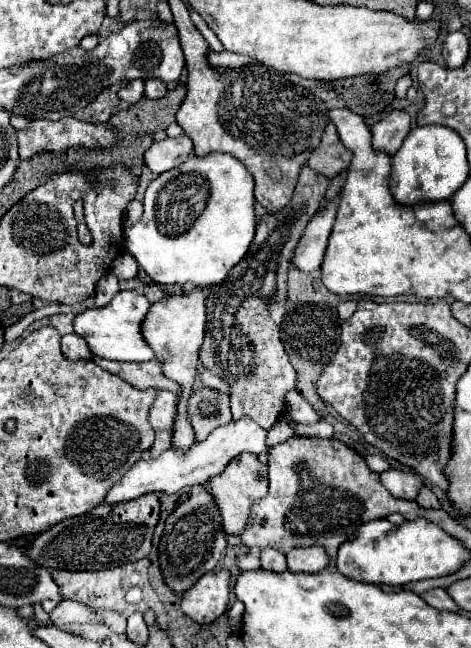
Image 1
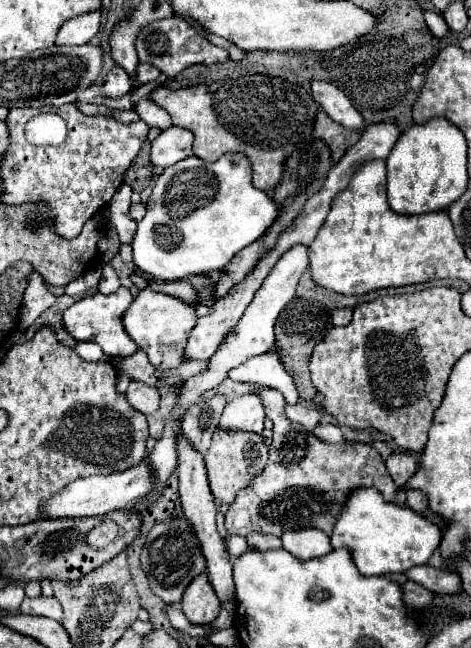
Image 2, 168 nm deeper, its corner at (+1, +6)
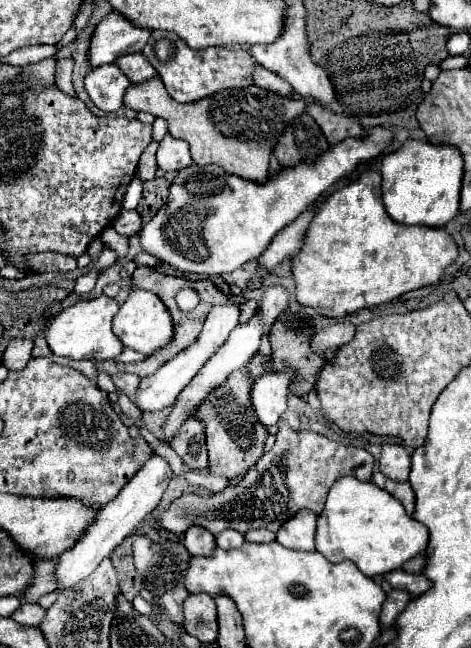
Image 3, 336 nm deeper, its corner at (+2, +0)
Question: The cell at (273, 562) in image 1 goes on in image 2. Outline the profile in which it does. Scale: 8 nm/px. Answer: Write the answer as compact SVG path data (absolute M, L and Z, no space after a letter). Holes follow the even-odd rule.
M250 533L248 545L250 545L250 549L256 549L256 551L270 551L270 549L280 549L282 541L278 537L272 537L272 535Z

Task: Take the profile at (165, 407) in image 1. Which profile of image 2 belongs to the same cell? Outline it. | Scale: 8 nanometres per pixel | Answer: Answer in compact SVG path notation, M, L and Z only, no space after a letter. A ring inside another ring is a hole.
M130 381L128 391L126 391L126 399L134 409L142 411L144 415L156 413L158 407L160 407L158 389L150 387L150 385L144 385L144 383L138 383L138 381Z

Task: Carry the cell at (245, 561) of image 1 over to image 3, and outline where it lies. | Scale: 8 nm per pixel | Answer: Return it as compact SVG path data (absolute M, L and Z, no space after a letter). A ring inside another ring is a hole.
M227 529L227 531L221 531L219 535L215 535L215 541L217 541L217 547L221 547L221 549L233 549L233 547L241 547L241 543L245 539L239 531Z

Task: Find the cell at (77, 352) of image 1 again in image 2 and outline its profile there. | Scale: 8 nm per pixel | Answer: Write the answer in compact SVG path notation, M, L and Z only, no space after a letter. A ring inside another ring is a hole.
M76 341L74 347L70 347L78 357L84 357L84 361L106 361L108 357L104 355L104 351L92 343L92 341Z

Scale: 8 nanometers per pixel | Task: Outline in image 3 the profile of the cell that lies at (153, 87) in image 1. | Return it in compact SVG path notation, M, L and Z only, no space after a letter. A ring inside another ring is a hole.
M133 53L133 55L121 55L117 61L117 67L127 75L131 83L141 83L157 75L155 67L145 59L143 53Z

